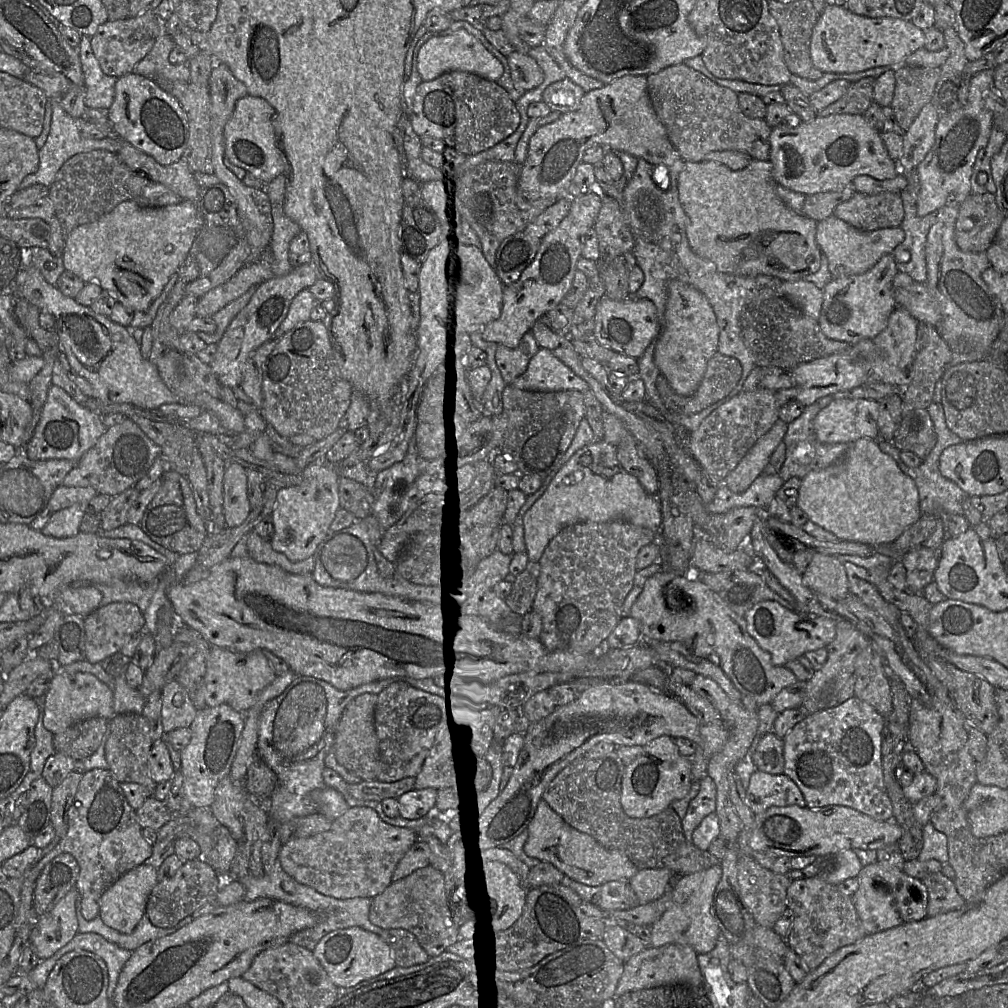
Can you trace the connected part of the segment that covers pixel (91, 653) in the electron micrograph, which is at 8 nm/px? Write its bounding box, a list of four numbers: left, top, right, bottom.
[84,602,144,664]

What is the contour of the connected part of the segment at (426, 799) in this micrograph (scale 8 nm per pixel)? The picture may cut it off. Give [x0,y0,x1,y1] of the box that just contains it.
[397,788,437,820]

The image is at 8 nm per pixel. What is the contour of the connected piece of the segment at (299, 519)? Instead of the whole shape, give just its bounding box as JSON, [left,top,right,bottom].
[270,460,339,561]

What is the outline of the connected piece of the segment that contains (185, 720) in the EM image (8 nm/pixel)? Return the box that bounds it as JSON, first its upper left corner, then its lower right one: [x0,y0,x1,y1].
[161,680,197,734]

